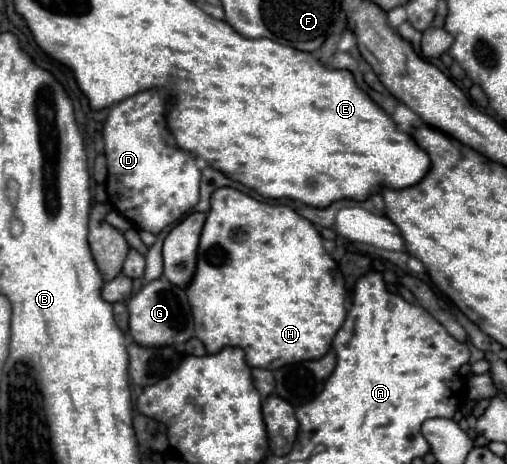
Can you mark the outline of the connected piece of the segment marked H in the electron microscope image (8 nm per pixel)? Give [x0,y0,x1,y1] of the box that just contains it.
[186,188,346,370]

